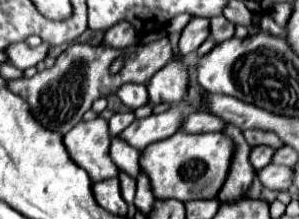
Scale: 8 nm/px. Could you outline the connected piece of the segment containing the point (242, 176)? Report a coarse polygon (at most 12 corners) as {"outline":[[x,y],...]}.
{"outline":[[235,125],[223,135],[233,141],[233,159],[219,191],[221,201],[241,199],[255,169],[249,163],[249,145]]}

